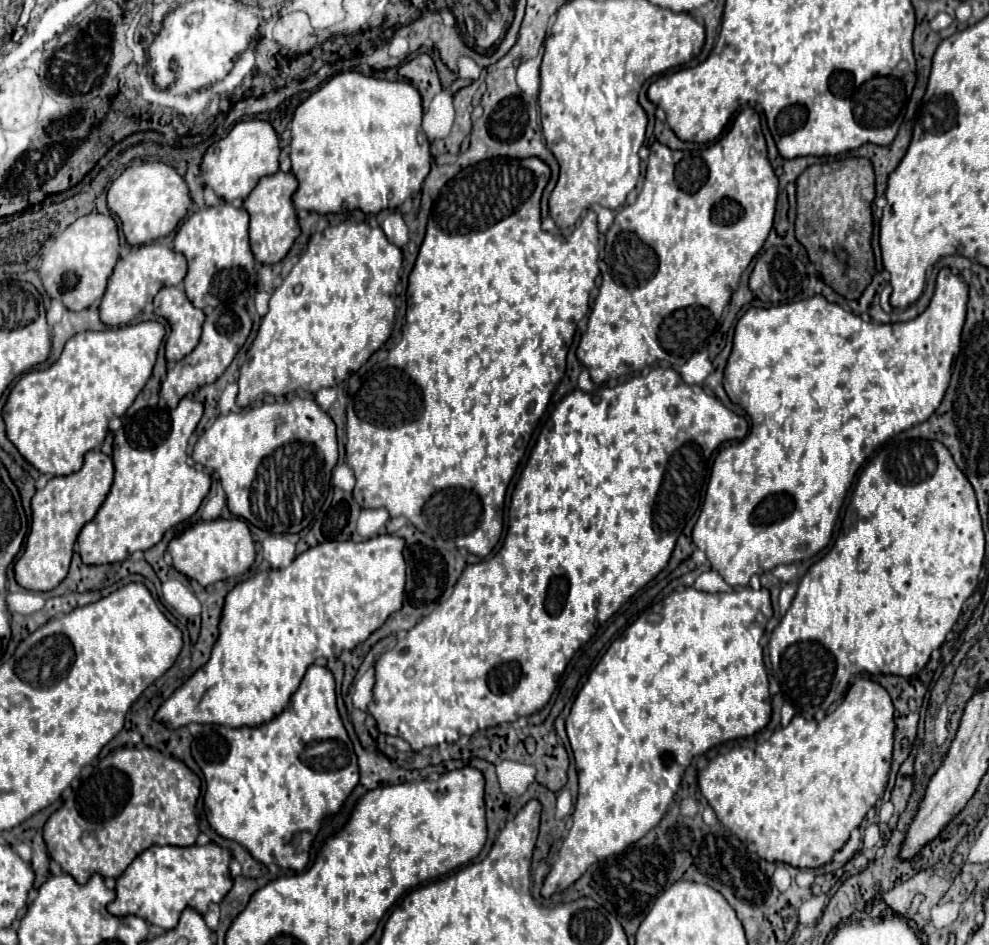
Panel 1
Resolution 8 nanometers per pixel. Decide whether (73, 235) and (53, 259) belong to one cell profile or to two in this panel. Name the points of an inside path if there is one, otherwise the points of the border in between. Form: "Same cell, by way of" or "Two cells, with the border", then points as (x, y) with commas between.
Same cell, by way of (61, 245)

